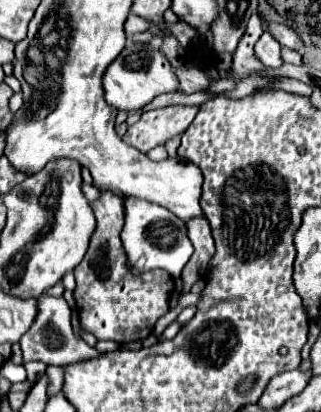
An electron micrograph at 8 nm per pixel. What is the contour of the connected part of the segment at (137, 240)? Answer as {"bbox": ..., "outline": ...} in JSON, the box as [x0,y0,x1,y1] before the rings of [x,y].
{"bbox":[122,197,192,277],"outline":[[[124,197],[126,207],[126,223],[122,229],[122,245],[128,257],[128,267],[134,275],[146,273],[152,269],[166,269],[172,277],[180,277],[184,265],[192,255],[192,243],[186,235],[186,223],[180,221],[168,209],[148,203],[136,201],[136,197]]]}

